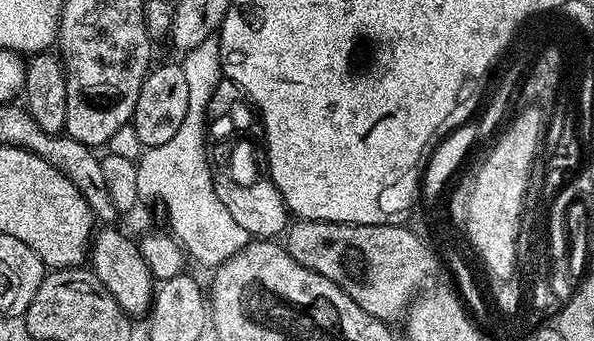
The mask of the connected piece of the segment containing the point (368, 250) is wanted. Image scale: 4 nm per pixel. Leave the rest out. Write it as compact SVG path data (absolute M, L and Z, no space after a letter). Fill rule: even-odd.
M297 218L284 233L283 247L295 262L307 266L307 270L313 270L323 278L331 278L331 282L363 306L367 314L386 322L400 321L439 264L431 259L428 246L423 246L409 227L401 225L400 228L399 225L397 222L336 224Z

